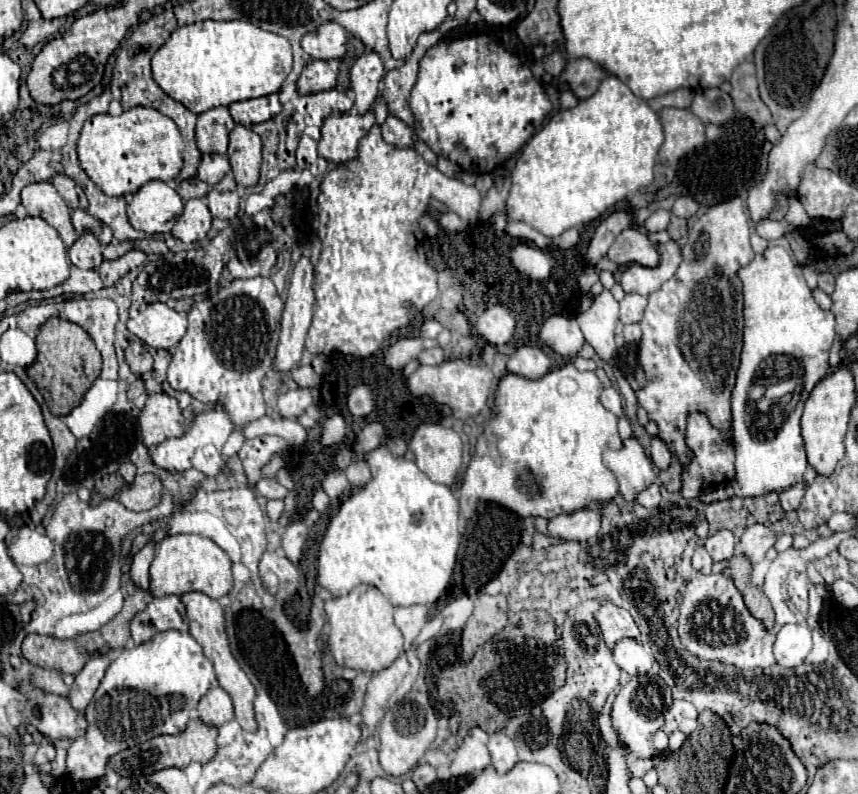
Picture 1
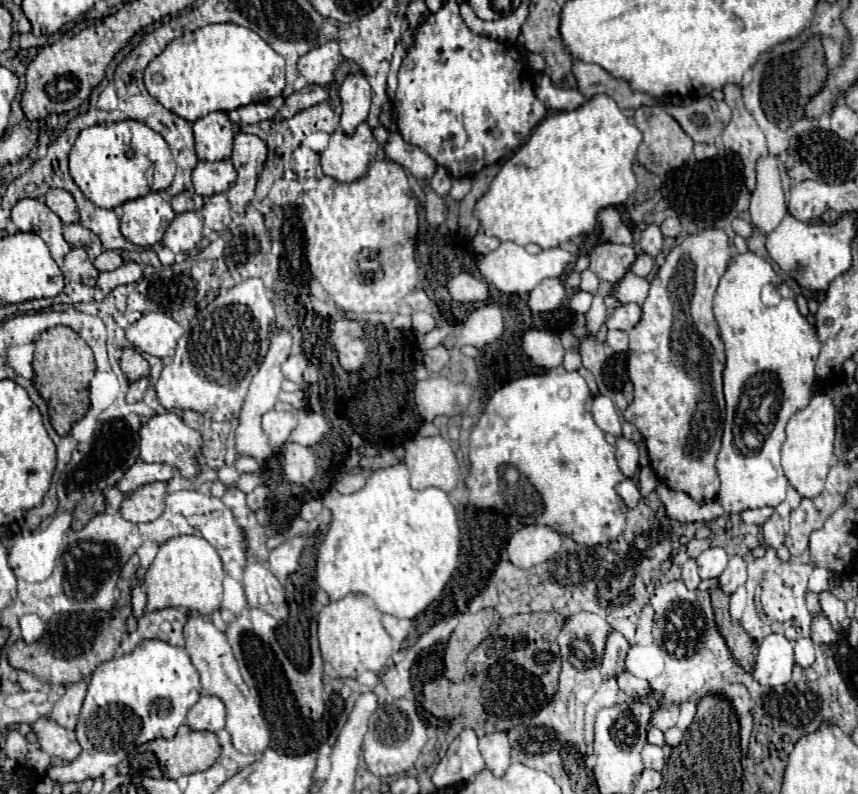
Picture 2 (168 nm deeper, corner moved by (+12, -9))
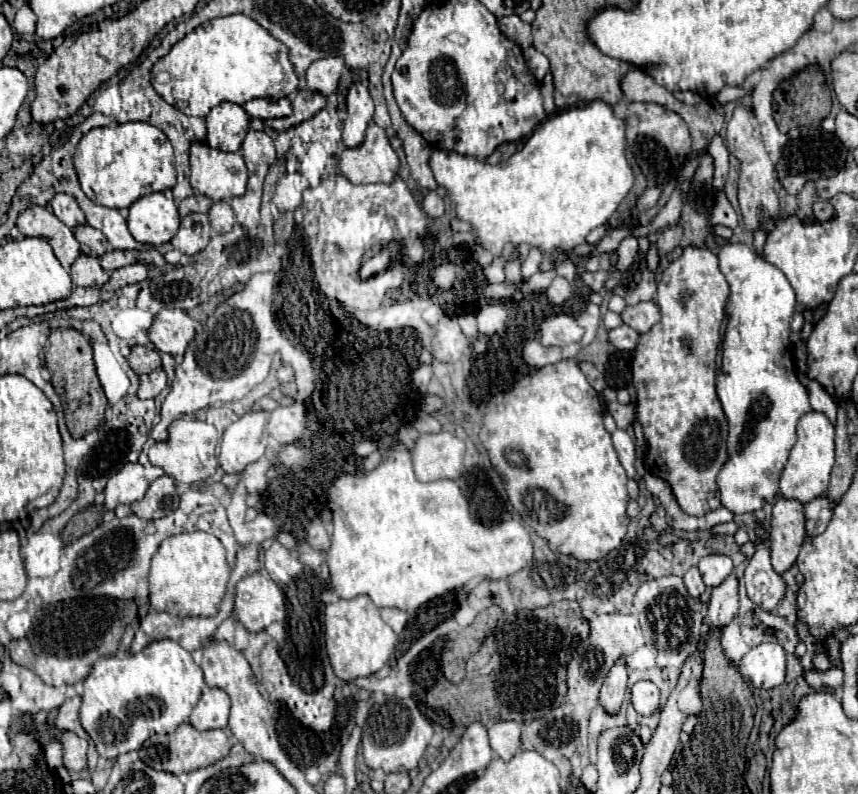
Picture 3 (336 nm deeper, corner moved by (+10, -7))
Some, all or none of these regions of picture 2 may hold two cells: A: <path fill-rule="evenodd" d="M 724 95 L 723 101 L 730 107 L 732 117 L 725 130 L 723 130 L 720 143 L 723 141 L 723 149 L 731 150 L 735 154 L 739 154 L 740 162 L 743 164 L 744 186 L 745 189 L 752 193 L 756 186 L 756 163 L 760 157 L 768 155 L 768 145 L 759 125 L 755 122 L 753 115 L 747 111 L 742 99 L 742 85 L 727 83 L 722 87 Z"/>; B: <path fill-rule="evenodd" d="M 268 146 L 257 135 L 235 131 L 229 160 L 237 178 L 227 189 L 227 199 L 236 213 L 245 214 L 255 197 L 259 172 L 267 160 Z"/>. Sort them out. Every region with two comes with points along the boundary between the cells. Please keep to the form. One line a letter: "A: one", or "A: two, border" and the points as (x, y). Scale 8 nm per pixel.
A: one
B: one

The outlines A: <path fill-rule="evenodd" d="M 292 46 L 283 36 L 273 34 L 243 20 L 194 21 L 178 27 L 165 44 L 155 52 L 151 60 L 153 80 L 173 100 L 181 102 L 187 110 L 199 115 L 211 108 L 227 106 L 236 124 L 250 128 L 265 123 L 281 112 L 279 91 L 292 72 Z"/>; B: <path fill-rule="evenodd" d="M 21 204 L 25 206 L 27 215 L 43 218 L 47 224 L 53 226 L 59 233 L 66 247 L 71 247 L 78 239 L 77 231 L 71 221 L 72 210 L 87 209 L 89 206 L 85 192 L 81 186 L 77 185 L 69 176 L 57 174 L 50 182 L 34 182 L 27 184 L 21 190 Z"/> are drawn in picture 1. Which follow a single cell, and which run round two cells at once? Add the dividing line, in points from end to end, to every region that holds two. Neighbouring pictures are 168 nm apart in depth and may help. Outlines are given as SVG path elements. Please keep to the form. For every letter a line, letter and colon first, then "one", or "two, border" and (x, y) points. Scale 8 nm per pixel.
A: two, border (277, 93), (274, 92), (235, 101), (227, 106)
B: two, border (51, 181), (50, 183), (72, 209)

